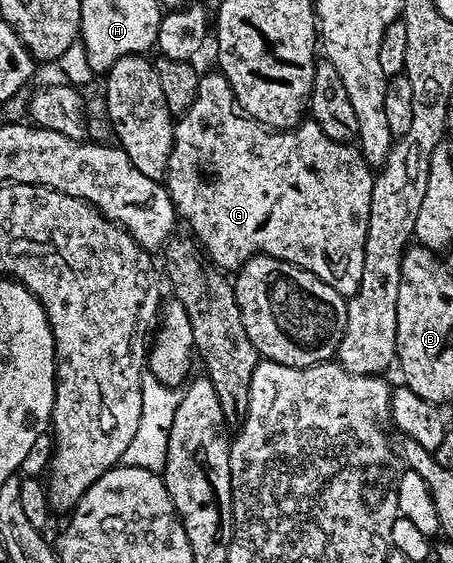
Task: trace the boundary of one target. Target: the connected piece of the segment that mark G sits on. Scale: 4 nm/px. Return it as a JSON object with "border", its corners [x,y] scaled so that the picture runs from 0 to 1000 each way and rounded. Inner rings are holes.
{"border":[[[481,124],[450,126],[442,133],[426,185],[417,188],[417,195],[406,206],[386,213],[386,243],[382,245],[382,266],[373,274],[364,332],[371,345],[377,346],[377,357],[386,361],[389,378],[404,382],[406,377],[413,382],[413,391],[422,396],[424,409],[430,410],[426,414],[428,425],[453,442],[455,460],[468,471],[475,467],[486,469],[492,476],[523,480],[552,455],[565,451],[600,455],[687,483],[700,494],[709,494],[709,501],[735,508],[735,515],[744,515],[744,522],[753,522],[762,529],[784,526],[797,508],[797,494],[801,492],[806,416],[815,401],[815,373],[819,371],[819,346],[823,345],[826,329],[823,300],[790,261],[775,256],[755,256],[735,245],[726,245],[717,238],[717,231],[709,231],[709,224],[700,224],[691,217],[662,217],[649,227],[631,231],[583,227],[581,222],[570,220],[558,208],[547,206],[536,197],[506,153],[506,146]],[[430,284],[448,286],[439,293],[430,293]]]}

